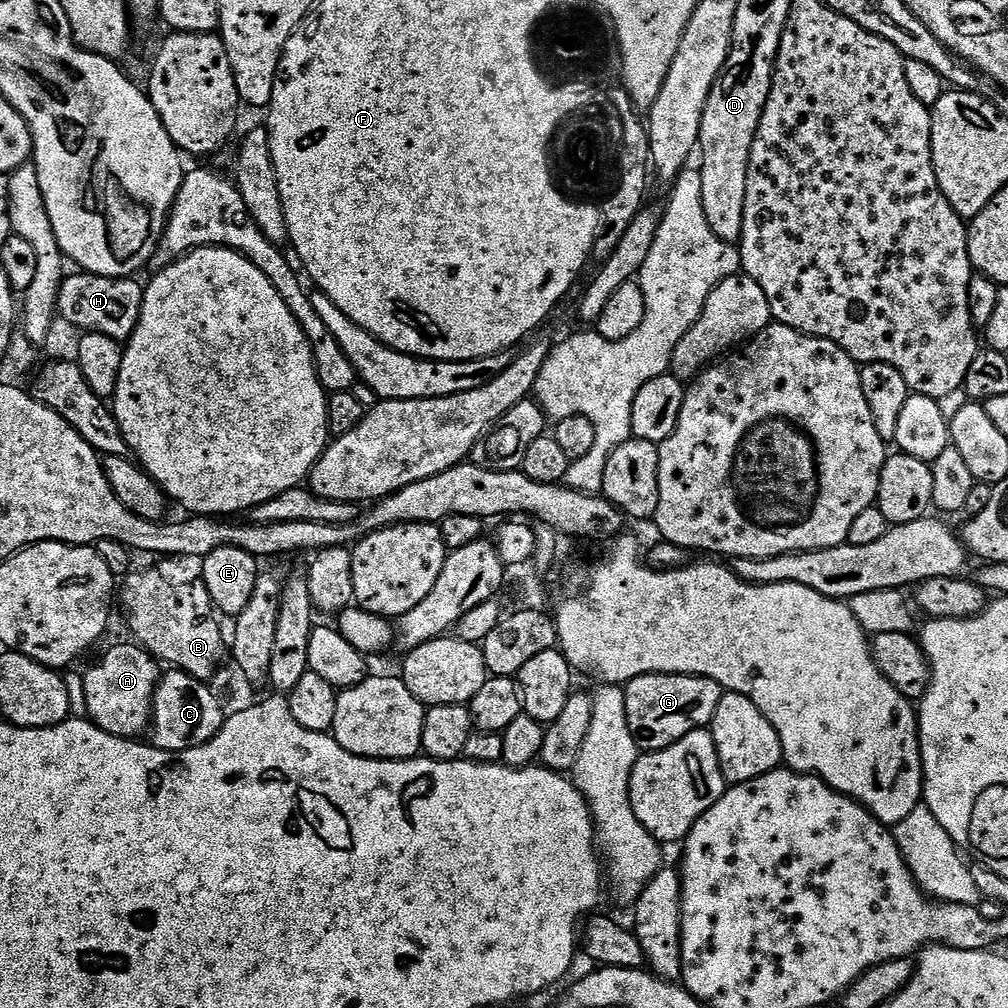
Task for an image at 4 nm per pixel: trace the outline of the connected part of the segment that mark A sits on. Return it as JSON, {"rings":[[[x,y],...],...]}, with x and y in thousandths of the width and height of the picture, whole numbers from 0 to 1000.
{"rings":[[[134,637],[115,639],[88,667],[82,668],[85,681],[86,713],[105,728],[120,730],[126,734],[142,731],[151,717],[151,694],[161,670],[160,660]]]}

